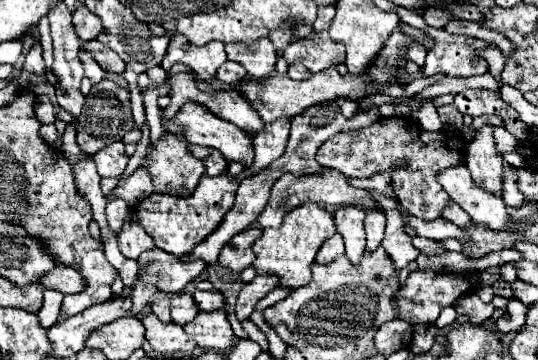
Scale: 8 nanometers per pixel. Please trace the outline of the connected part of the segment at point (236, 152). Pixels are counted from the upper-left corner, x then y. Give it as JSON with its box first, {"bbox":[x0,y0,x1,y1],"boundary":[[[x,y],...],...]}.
{"bbox":[163,104,253,168],"boundary":[[[185,104],[173,120],[163,120],[163,126],[167,128],[167,132],[173,132],[173,134],[183,132],[187,142],[191,142],[191,144],[217,148],[229,162],[239,162],[239,164],[243,164],[243,168],[253,166],[253,138],[245,130],[237,128],[231,122],[217,118],[215,114],[211,114],[207,108],[203,108],[199,104]]]}

